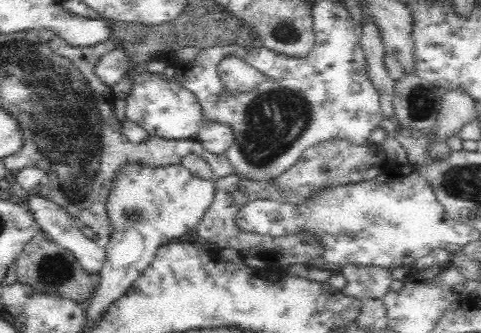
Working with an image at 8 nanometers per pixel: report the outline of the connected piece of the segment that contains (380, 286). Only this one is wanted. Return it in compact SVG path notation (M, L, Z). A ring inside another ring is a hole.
M341 265L339 272L341 279L348 280L348 285L341 288L342 293L349 298L356 298L361 305L371 299L382 300L394 280L391 269L371 265Z

